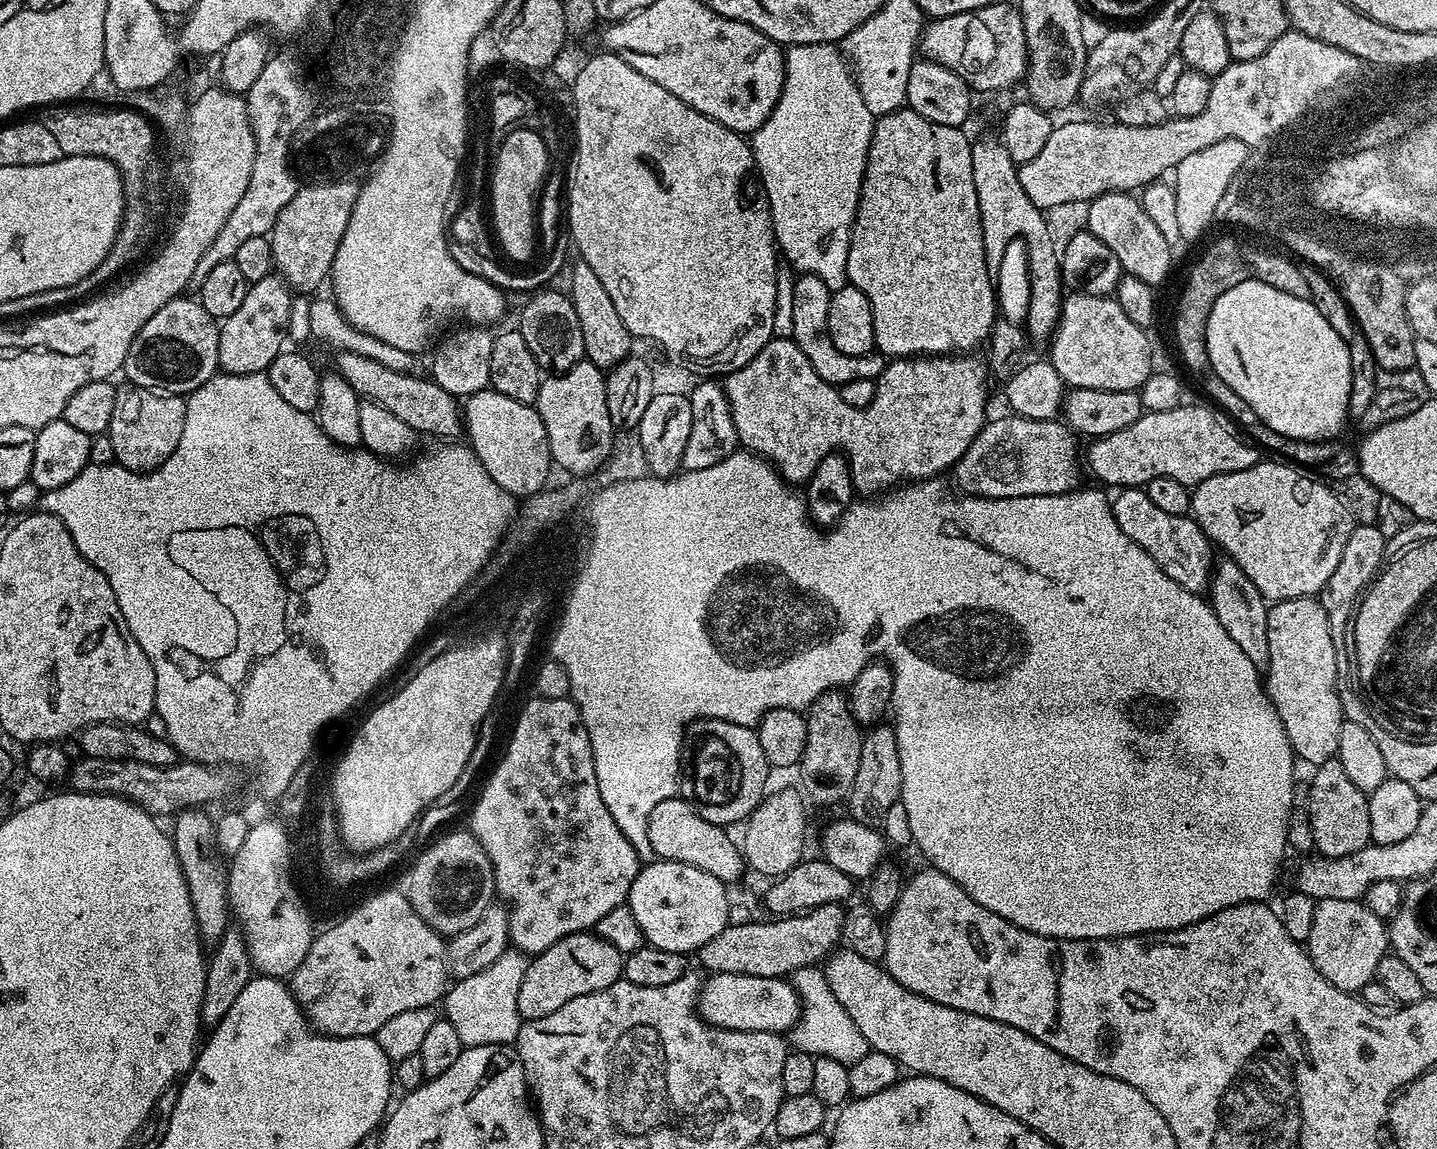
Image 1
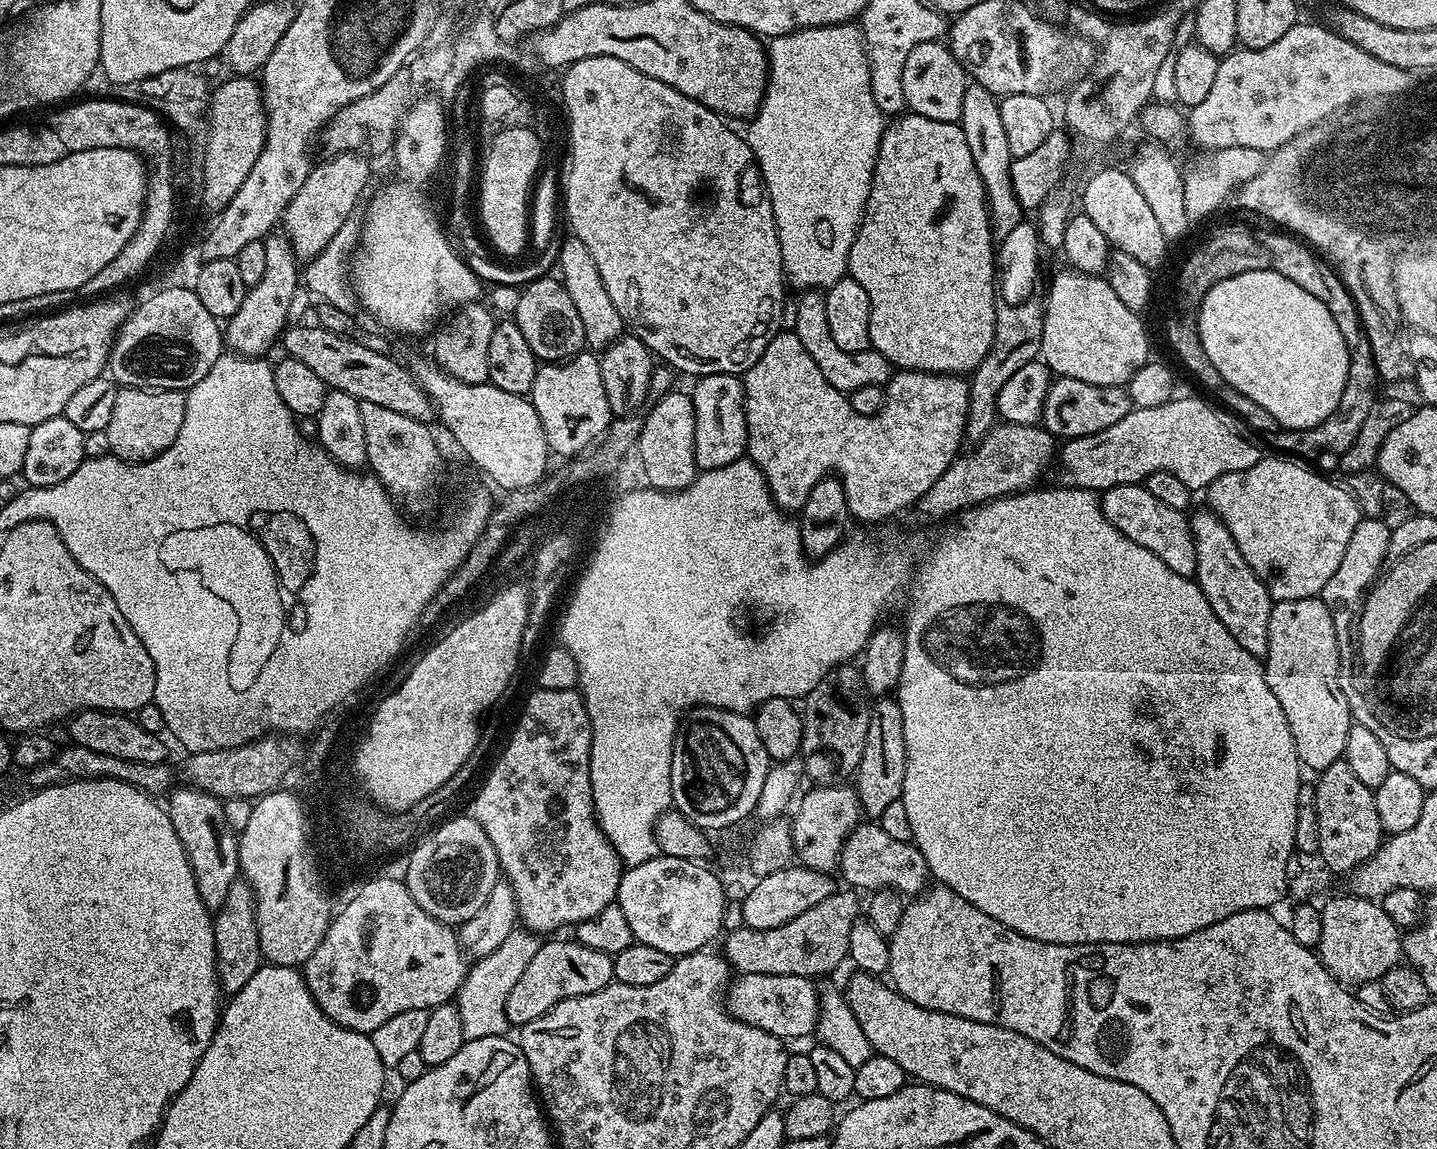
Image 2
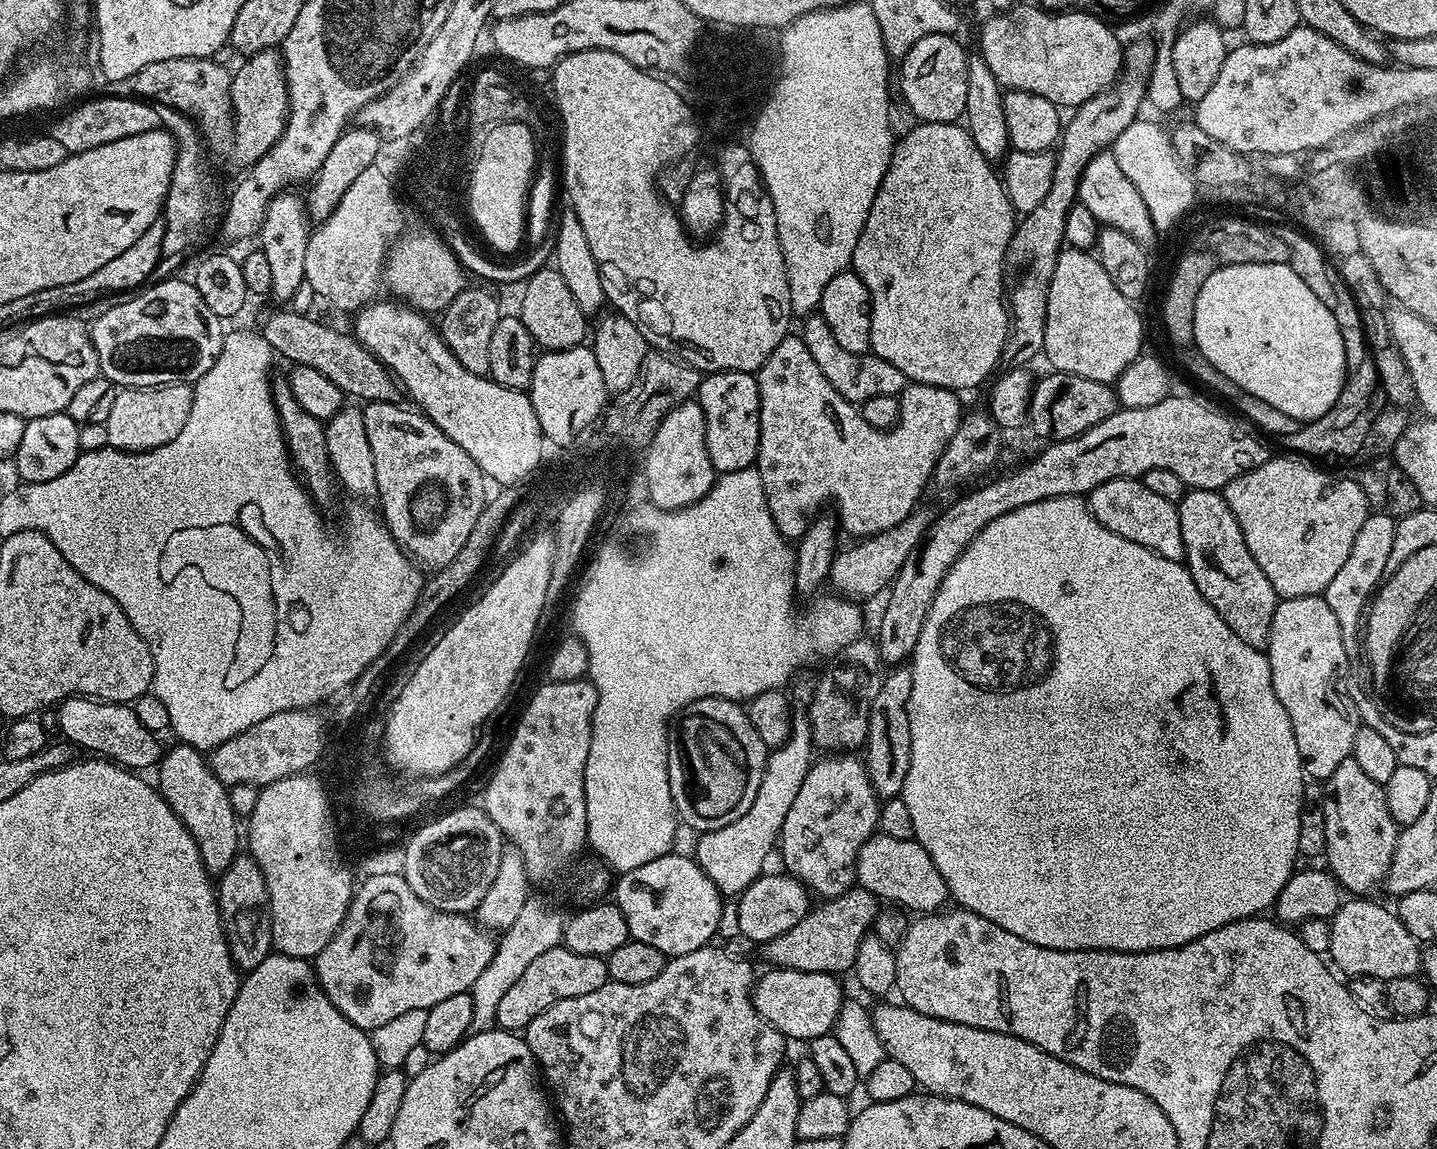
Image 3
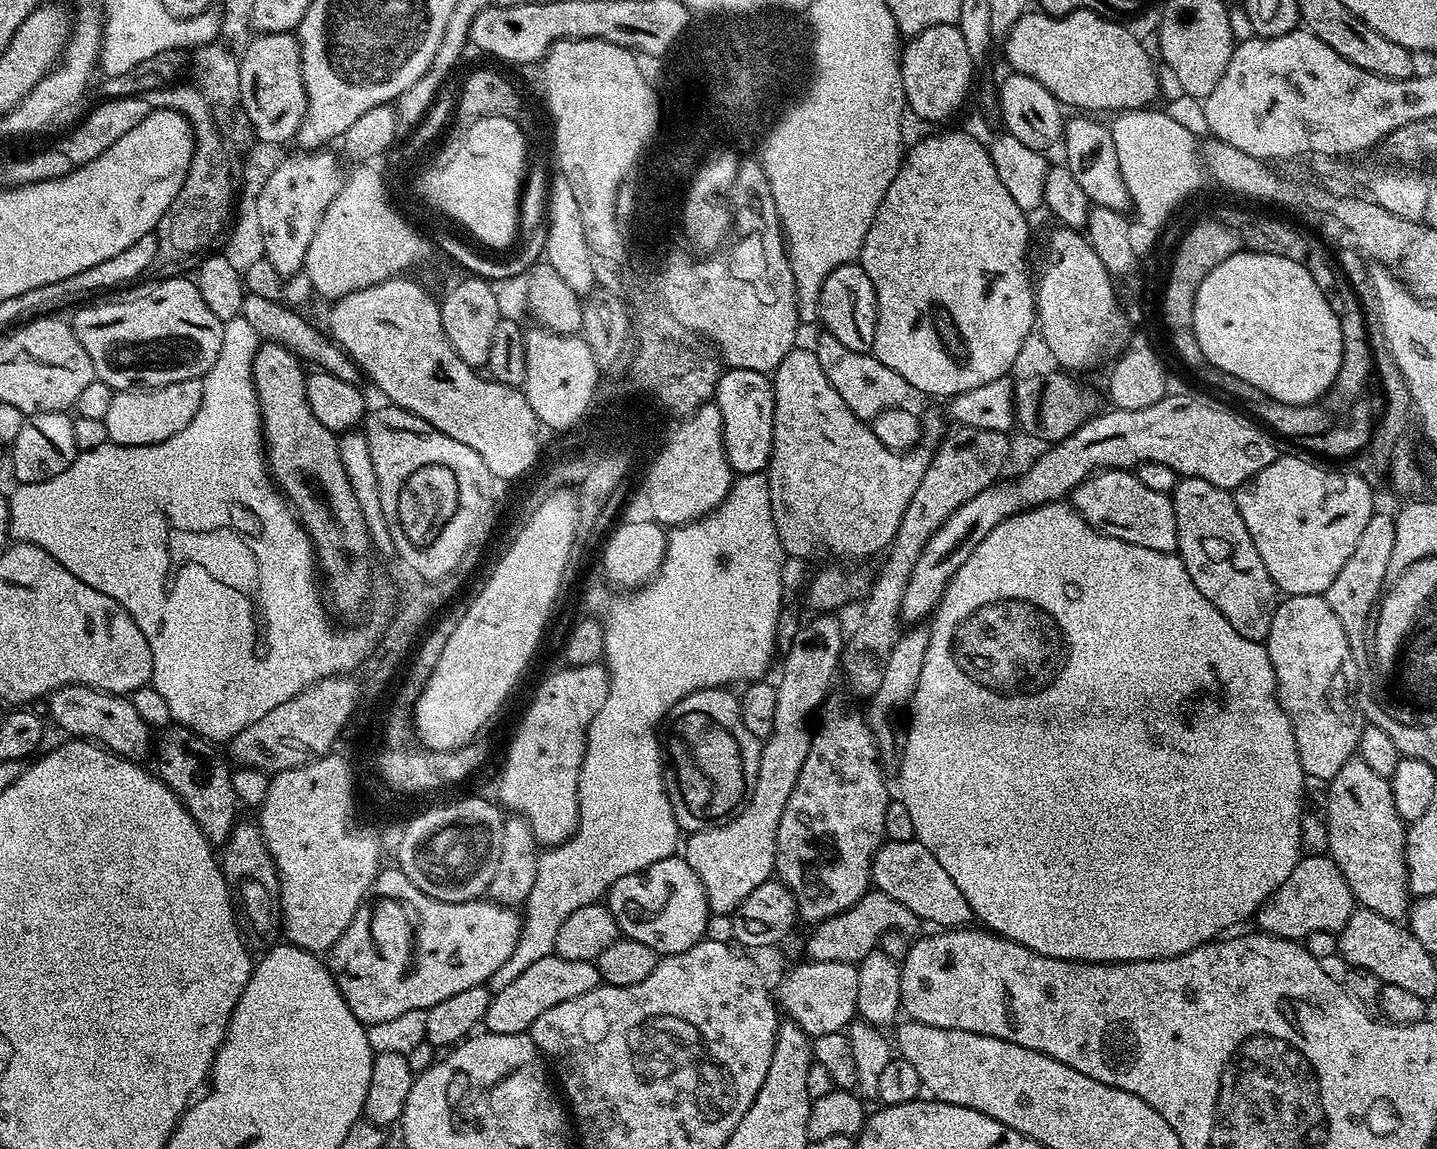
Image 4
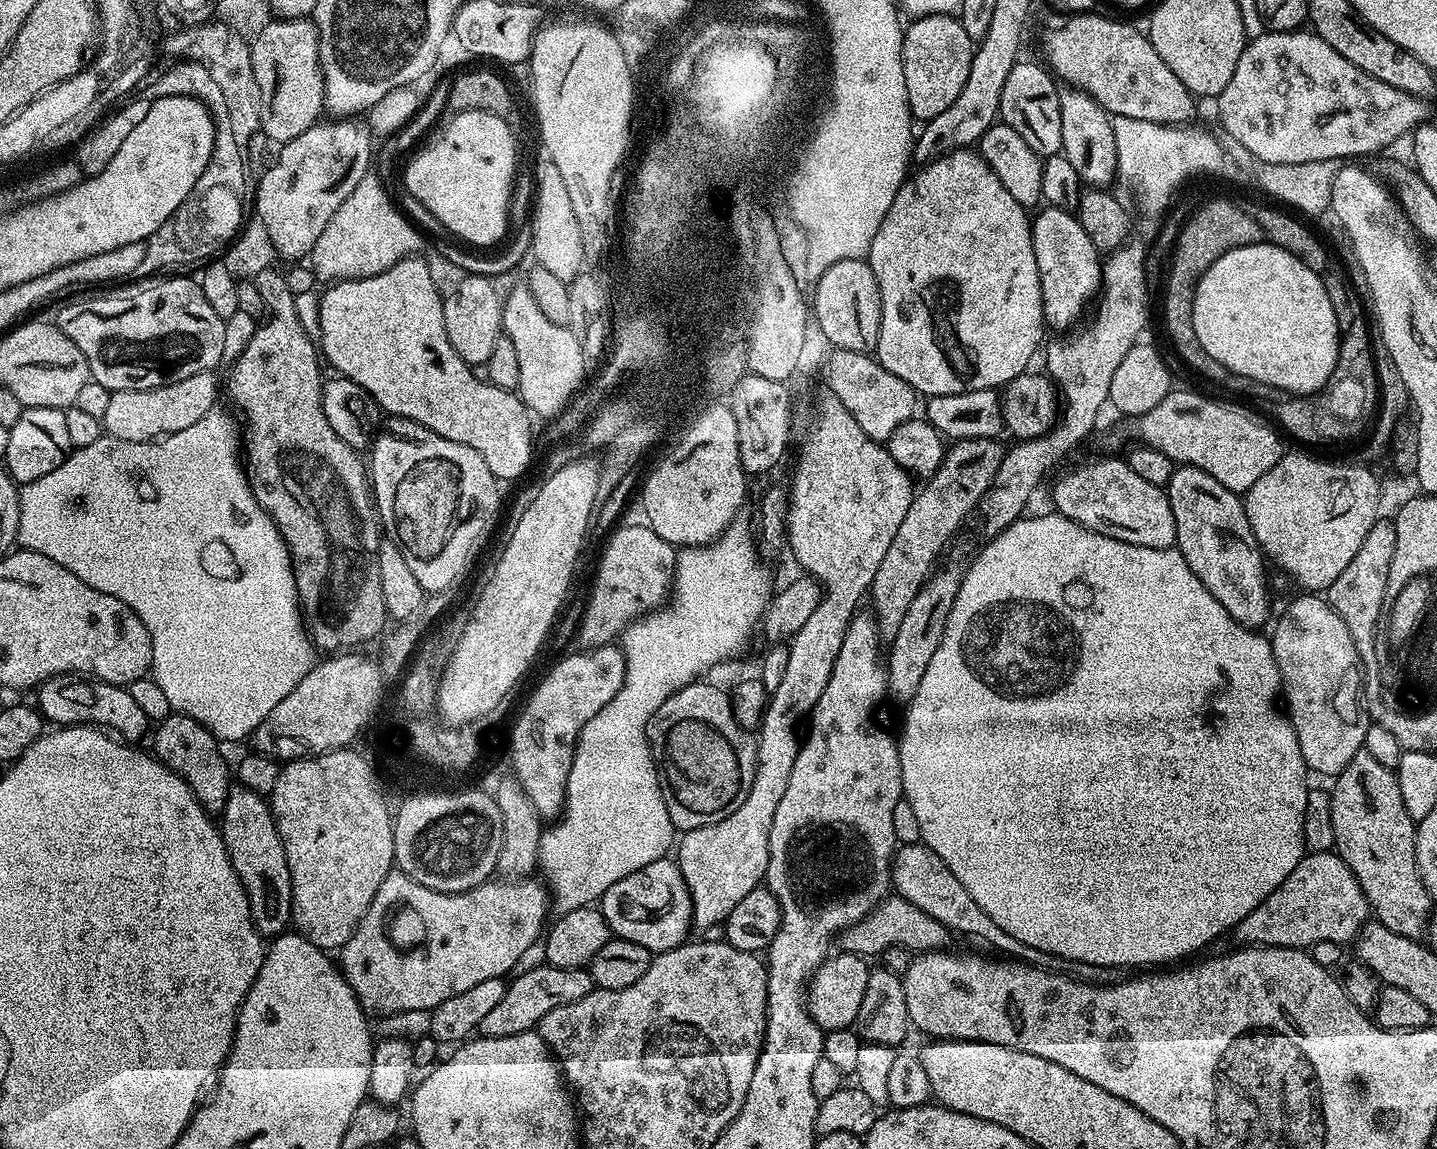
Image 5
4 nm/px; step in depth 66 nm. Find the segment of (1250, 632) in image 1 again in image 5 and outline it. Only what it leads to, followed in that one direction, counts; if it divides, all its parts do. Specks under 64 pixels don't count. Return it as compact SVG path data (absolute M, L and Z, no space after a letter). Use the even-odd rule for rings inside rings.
M1181 464L1176 467L1170 482L1166 485L1166 491L1168 493L1168 501L1170 502L1170 510L1174 510L1174 522L1176 523L1175 547L1179 548L1182 558L1186 558L1186 566L1190 566L1190 570L1194 570L1194 574L1202 582L1202 586L1206 590L1210 590L1210 594L1214 594L1214 598L1218 598L1218 602L1222 602L1222 606L1226 610L1226 614L1230 614L1230 618L1234 618L1239 624L1247 628L1253 630L1263 629L1263 624L1268 619L1270 619L1269 621L1273 619L1272 600L1268 597L1268 576L1264 573L1266 557L1260 543L1254 538L1254 530L1250 530L1250 522L1246 518L1243 499L1237 493L1226 490L1226 486L1222 486L1222 482L1218 482L1218 478L1210 478L1210 474L1206 474L1206 470L1198 470L1189 464Z

